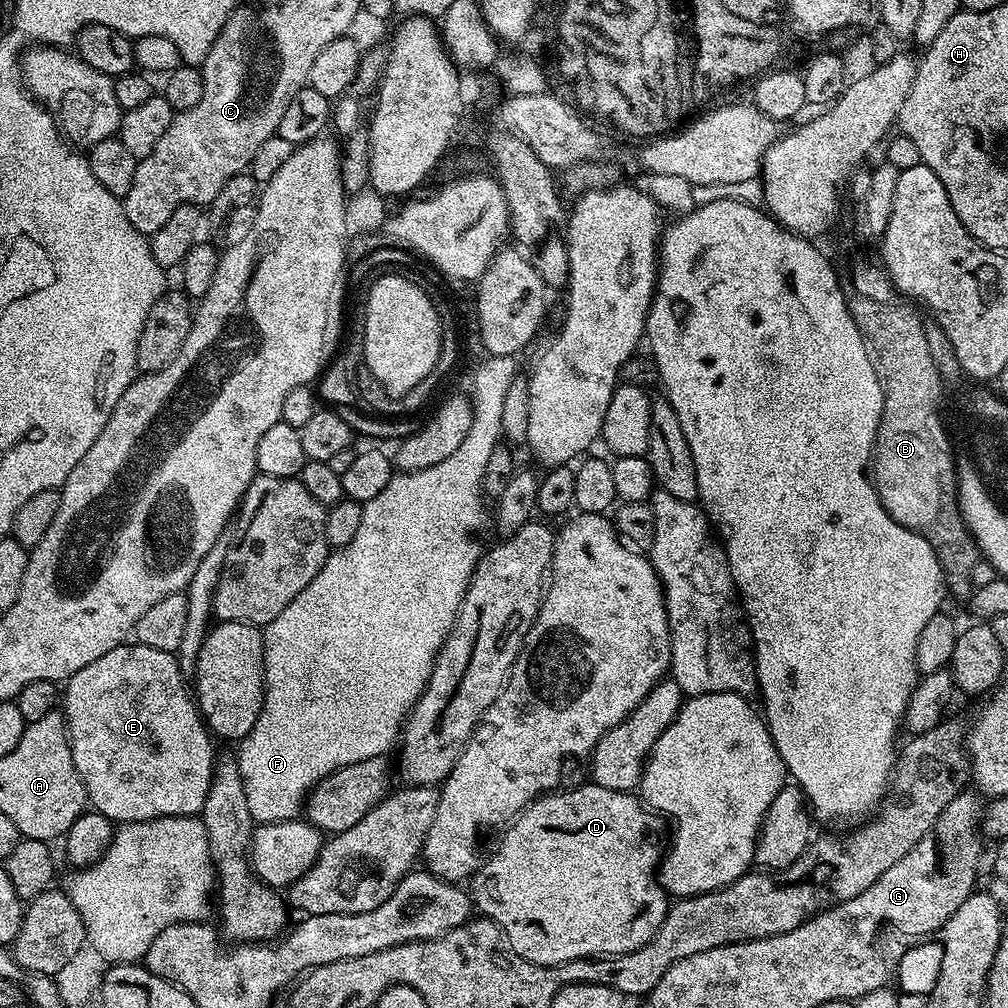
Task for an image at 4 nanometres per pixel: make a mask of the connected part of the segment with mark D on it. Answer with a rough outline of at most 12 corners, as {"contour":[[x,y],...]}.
{"contour":[[537,796],[470,880],[535,964],[638,950],[670,897],[657,817]]}

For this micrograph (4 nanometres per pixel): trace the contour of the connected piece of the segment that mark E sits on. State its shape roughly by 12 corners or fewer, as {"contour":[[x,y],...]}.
{"contour":[[125,642],[62,688],[88,804],[203,813],[218,752],[175,651]]}

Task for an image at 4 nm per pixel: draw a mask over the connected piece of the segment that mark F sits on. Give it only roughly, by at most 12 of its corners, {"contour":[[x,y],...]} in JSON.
{"contour":[[477,427],[263,629],[257,825],[391,753],[482,555]]}

